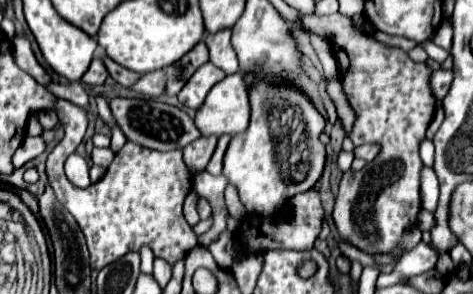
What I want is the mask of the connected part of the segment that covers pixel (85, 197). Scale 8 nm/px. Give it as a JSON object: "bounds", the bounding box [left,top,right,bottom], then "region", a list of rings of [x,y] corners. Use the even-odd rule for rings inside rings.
{"bounds":[46,99,198,271],"region":[[[58,99],[58,117],[66,135],[48,155],[46,173],[56,199],[74,215],[86,237],[92,269],[100,271],[128,251],[138,251],[142,245],[150,245],[156,257],[162,257],[174,265],[198,245],[196,235],[182,215],[182,203],[186,193],[192,189],[192,181],[180,149],[160,153],[126,141],[122,151],[116,153],[116,159],[108,167],[104,179],[88,189],[78,189],[64,175],[64,161],[68,151],[76,151],[76,143],[82,141],[88,117],[84,109],[62,99]]]}

